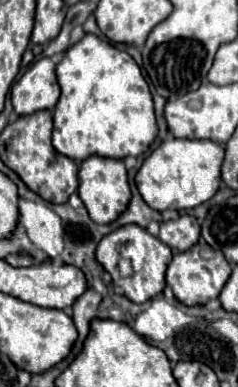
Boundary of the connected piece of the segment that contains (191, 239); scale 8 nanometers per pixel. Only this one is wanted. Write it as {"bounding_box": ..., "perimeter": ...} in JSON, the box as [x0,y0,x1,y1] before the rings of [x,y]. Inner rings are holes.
{"bounding_box":[158,215,200,251],"perimeter":[[[180,215],[178,219],[164,221],[158,233],[158,239],[168,245],[172,251],[190,249],[200,237],[200,225],[192,215]]]}

